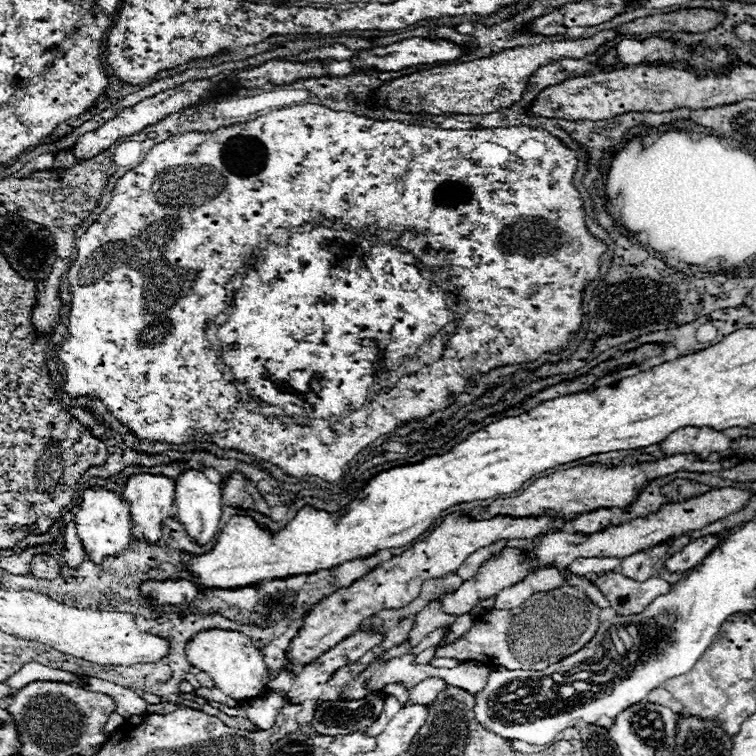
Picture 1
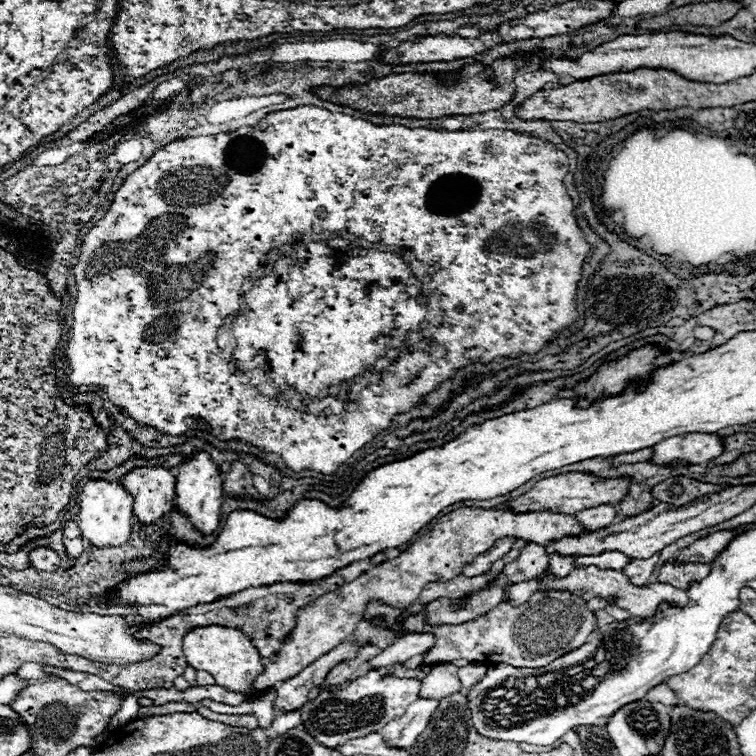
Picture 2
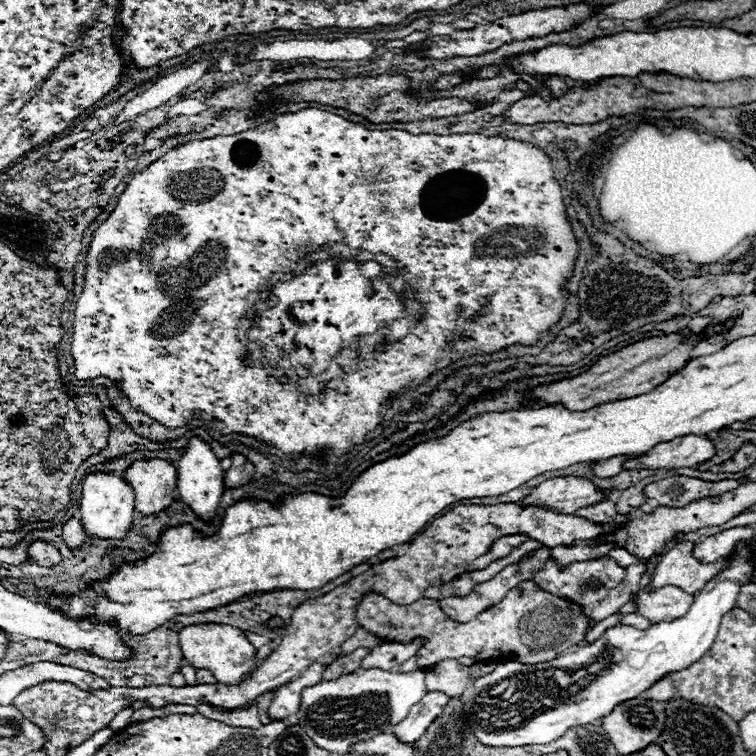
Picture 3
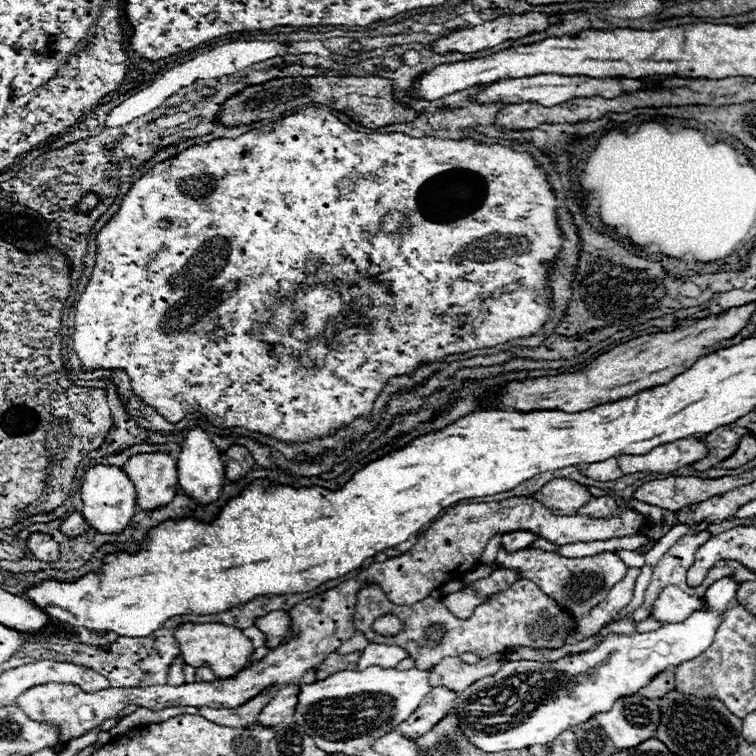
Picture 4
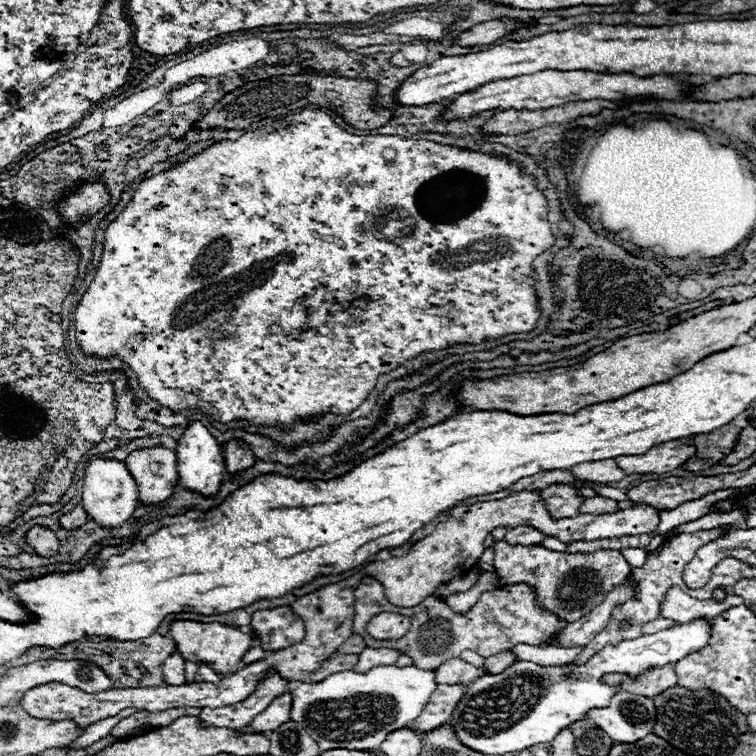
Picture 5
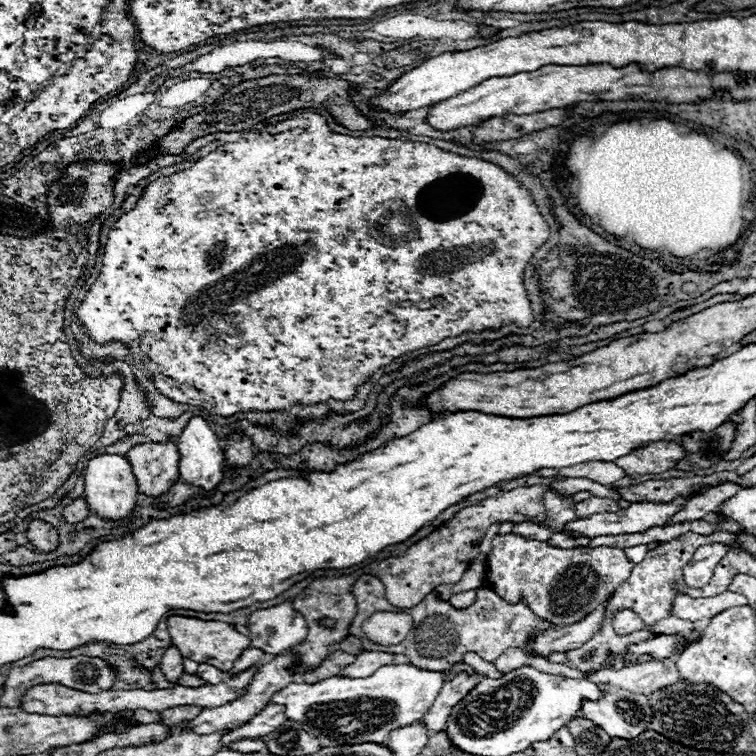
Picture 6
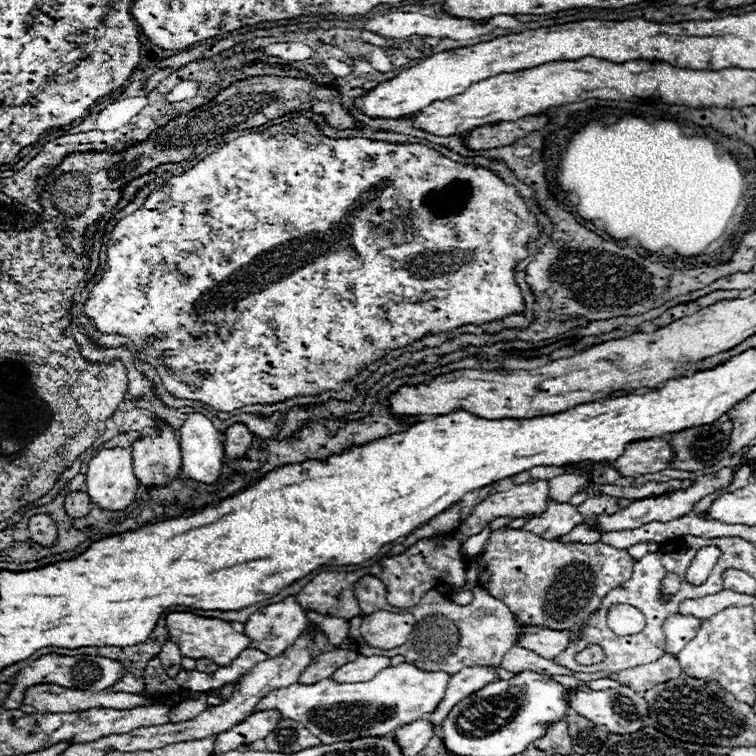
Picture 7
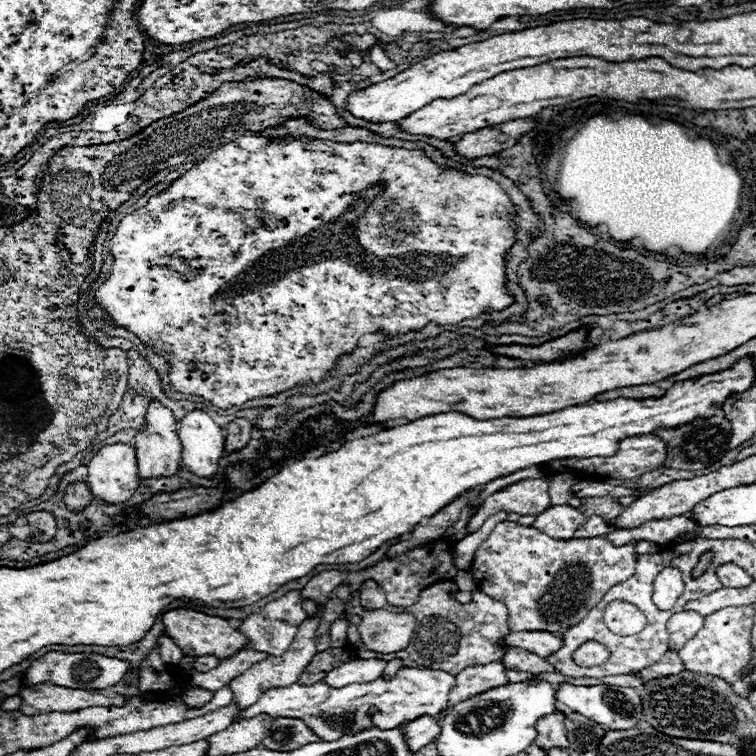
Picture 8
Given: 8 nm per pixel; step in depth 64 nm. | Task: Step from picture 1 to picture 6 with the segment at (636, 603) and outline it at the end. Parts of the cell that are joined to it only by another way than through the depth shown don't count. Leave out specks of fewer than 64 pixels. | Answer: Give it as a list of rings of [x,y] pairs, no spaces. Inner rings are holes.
[[[512,534],[494,536],[492,540],[492,552],[488,554],[488,574],[486,580],[492,580],[492,590],[500,596],[504,596],[508,602],[518,602],[524,598],[532,612],[536,612],[544,620],[552,620],[556,626],[580,622],[584,616],[588,616],[592,610],[596,610],[598,604],[602,604],[628,576],[632,570],[632,562],[626,558],[624,550],[620,548],[570,548],[560,550],[552,548],[546,542],[538,540],[524,540]],[[676,592],[676,598],[672,602],[672,616],[678,616],[682,620],[702,620],[702,618],[714,618],[716,614],[732,608],[732,606],[744,606],[746,598],[736,592],[724,592],[714,598],[690,598],[686,594]]]

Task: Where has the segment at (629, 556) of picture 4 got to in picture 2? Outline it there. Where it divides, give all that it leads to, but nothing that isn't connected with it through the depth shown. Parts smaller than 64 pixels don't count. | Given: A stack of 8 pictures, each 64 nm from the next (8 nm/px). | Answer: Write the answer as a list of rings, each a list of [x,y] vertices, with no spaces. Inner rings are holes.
[[[606,552],[600,556],[580,556],[574,560],[574,568],[582,568],[582,566],[598,566],[598,568],[612,568],[612,570],[622,570],[628,562],[628,556],[624,556],[622,552]]]

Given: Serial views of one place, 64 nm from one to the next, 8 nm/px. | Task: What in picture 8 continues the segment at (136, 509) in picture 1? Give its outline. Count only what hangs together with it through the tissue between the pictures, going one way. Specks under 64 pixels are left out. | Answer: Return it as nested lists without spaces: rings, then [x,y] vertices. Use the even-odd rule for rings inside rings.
[[[152,402],[146,410],[146,422],[148,426],[134,438],[134,450],[136,450],[136,462],[138,462],[138,476],[140,478],[160,478],[160,476],[174,476],[180,468],[182,460],[182,444],[176,434],[176,420],[158,402]]]

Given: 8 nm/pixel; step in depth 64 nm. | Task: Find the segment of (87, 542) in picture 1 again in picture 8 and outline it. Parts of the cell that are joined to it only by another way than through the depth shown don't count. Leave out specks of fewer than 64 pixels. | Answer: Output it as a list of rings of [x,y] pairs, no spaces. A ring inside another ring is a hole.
[[[112,444],[100,448],[90,464],[86,484],[94,498],[106,504],[122,504],[130,500],[138,486],[138,466],[132,444]]]

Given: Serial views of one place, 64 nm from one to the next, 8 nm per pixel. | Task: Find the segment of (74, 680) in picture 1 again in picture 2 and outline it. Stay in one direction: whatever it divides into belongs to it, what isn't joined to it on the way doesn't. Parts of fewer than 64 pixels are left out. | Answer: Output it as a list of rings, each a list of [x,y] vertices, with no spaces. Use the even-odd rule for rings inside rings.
[[[26,662],[26,664],[24,664],[16,674],[18,674],[18,678],[22,678],[22,680],[30,680],[30,682],[56,678],[56,676],[52,676],[52,674],[46,674],[44,668],[42,668],[40,664],[36,664],[36,662]]]

